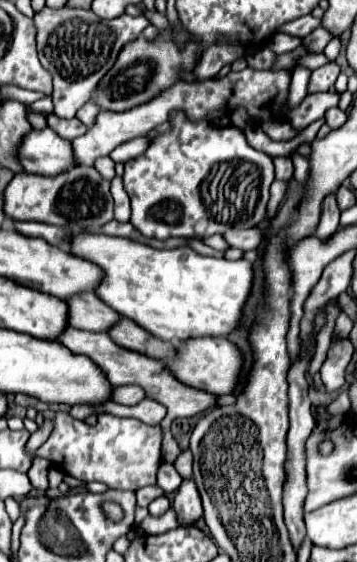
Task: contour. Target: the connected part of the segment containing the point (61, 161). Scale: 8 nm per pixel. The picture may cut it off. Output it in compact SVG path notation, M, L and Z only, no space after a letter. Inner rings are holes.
M50 127L42 129L42 131L32 129L32 131L22 139L18 157L20 157L20 163L22 163L22 167L26 169L26 173L58 175L58 173L64 173L66 169L72 169L72 167L74 167L74 147L70 145L70 141L58 137Z

